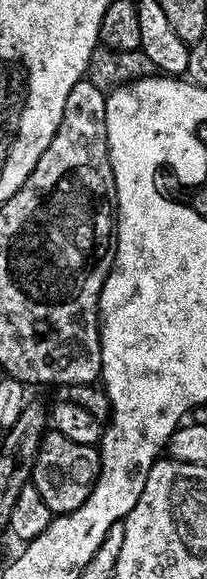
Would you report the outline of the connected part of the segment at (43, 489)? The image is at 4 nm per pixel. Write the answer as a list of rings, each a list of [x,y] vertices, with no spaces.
[[[47,432],[41,438],[30,481],[37,492],[41,492],[41,500],[49,504],[52,515],[68,514],[81,508],[98,478],[99,451],[96,447],[73,444],[73,440],[65,440],[65,436],[54,432]]]

